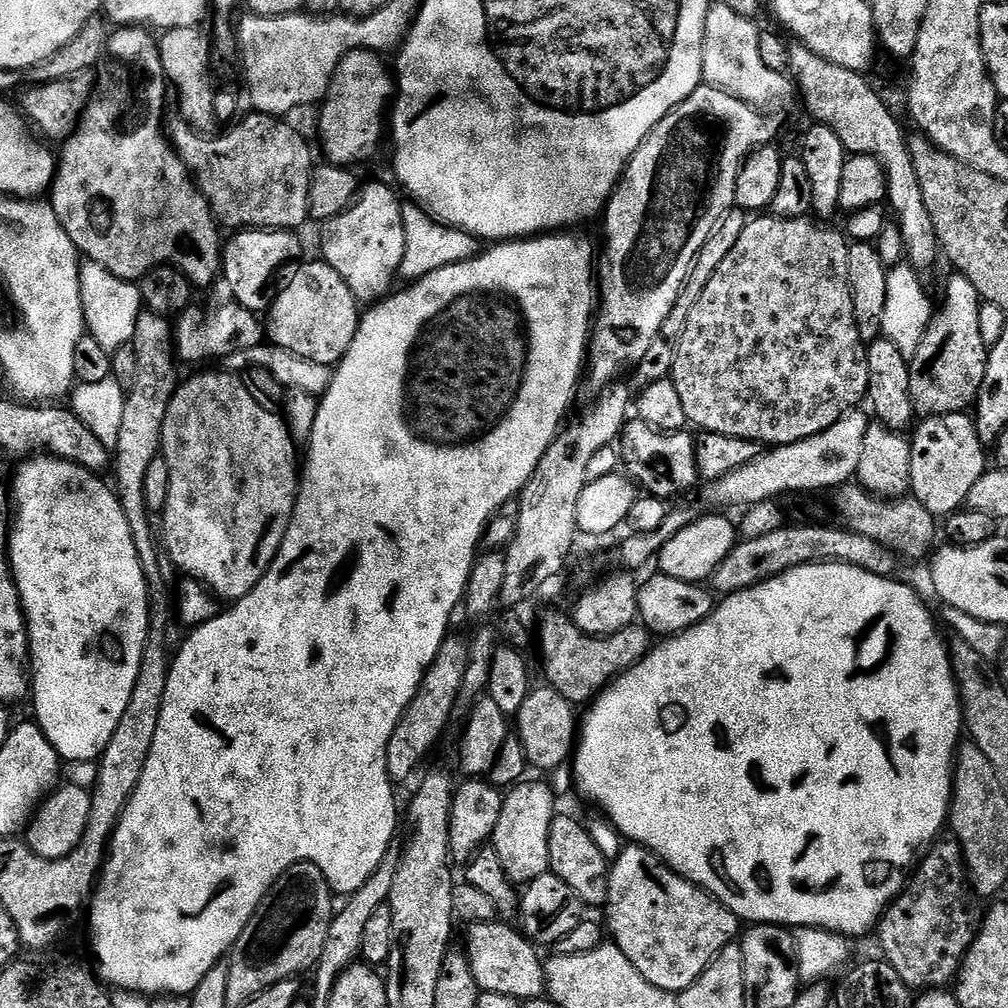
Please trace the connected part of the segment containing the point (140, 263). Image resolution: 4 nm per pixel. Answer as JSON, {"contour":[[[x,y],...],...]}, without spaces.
{"contour":[[[120,26],[109,35],[106,59],[99,65],[98,71],[95,73],[94,87],[88,98],[88,103],[85,104],[84,111],[81,112],[80,119],[76,122],[76,127],[59,145],[61,148],[60,152],[58,148],[58,159],[55,161],[55,172],[50,187],[50,197],[52,196],[50,207],[53,214],[57,216],[64,235],[68,236],[70,242],[76,247],[77,253],[85,261],[102,266],[117,280],[136,282],[153,268],[171,266],[176,268],[197,289],[208,288],[215,280],[218,280],[222,272],[222,239],[220,240],[219,232],[221,229],[218,227],[216,217],[212,214],[212,208],[209,207],[207,198],[201,195],[184,165],[181,164],[179,156],[170,147],[165,129],[164,132],[160,129],[160,110],[166,81],[156,41],[157,37],[144,26]]]}

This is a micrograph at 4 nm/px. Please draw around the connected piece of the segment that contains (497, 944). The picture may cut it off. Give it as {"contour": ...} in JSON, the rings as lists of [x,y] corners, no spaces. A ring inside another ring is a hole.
{"contour":[[[508,922],[467,925],[468,961],[474,970],[476,985],[481,992],[506,994],[518,1001],[539,1000],[545,995],[544,960],[539,956],[537,945],[527,940],[519,927]],[[504,923],[504,924],[500,924]]]}

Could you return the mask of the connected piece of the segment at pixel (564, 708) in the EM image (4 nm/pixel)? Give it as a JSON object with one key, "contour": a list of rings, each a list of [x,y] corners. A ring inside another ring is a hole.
{"contour":[[[547,686],[533,687],[521,709],[514,716],[514,732],[520,737],[522,750],[526,750],[526,758],[533,769],[552,774],[557,768],[563,768],[569,763],[574,752],[574,741],[578,736],[578,712],[572,703],[562,694],[558,694],[553,688]]]}

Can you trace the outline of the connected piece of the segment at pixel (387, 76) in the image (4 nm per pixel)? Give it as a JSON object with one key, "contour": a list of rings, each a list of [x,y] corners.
{"contour":[[[367,49],[347,52],[335,68],[327,94],[321,101],[318,132],[327,161],[352,166],[368,157],[382,134],[388,101],[394,92],[394,80],[377,53]]]}

